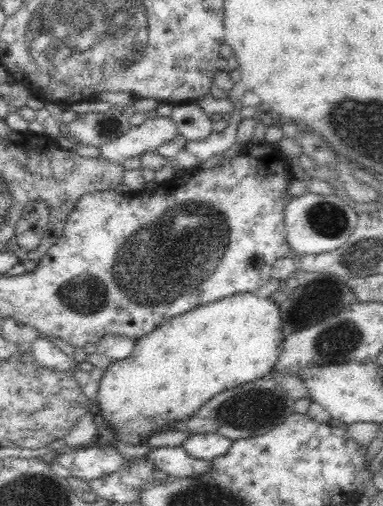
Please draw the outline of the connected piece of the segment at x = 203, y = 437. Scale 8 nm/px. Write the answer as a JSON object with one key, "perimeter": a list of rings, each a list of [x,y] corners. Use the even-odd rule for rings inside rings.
{"perimeter":[[[218,433],[192,434],[184,439],[181,447],[195,459],[210,461],[225,455],[232,446],[232,440]]]}

